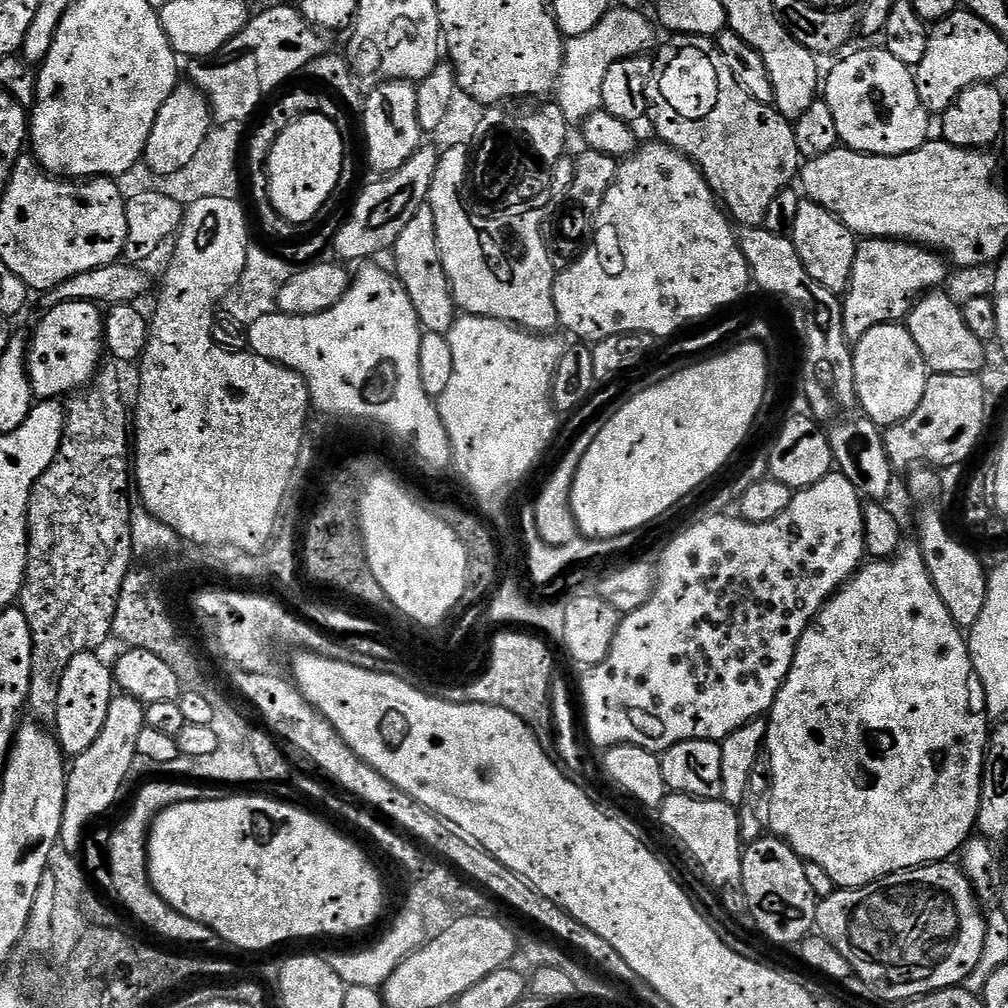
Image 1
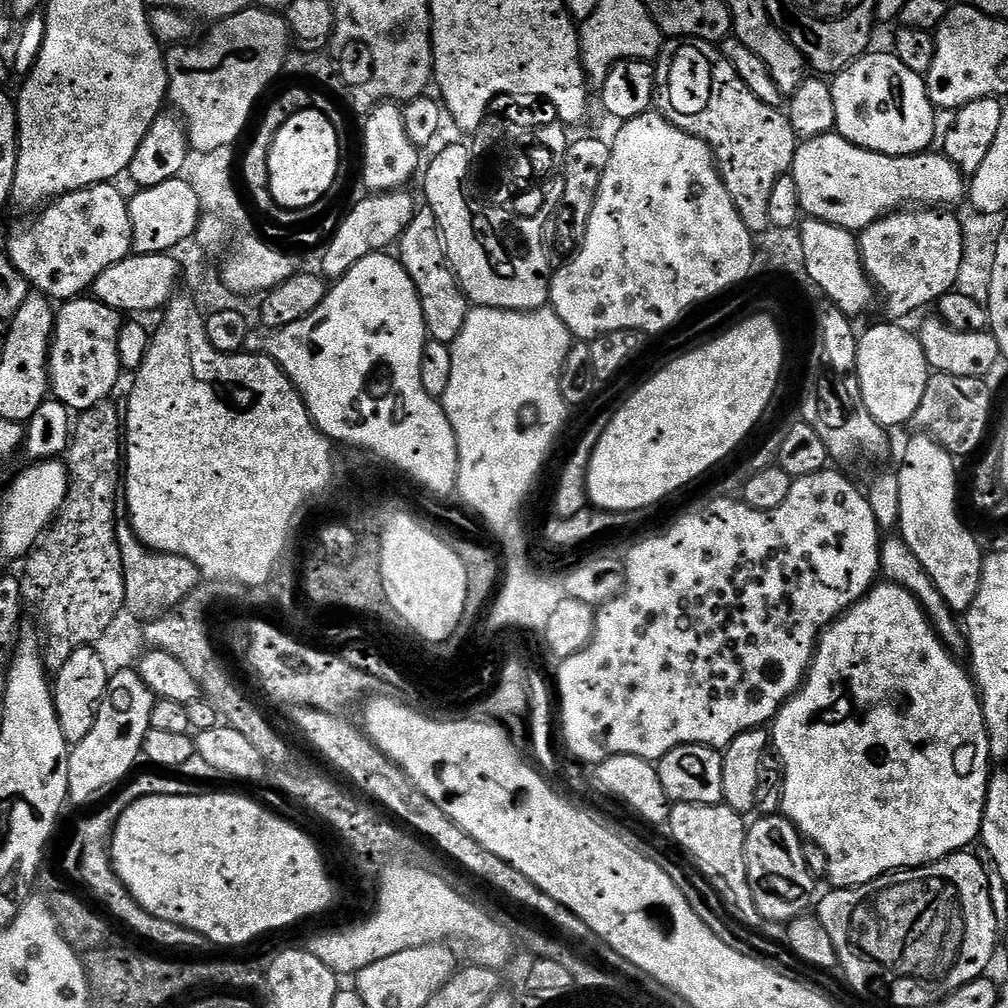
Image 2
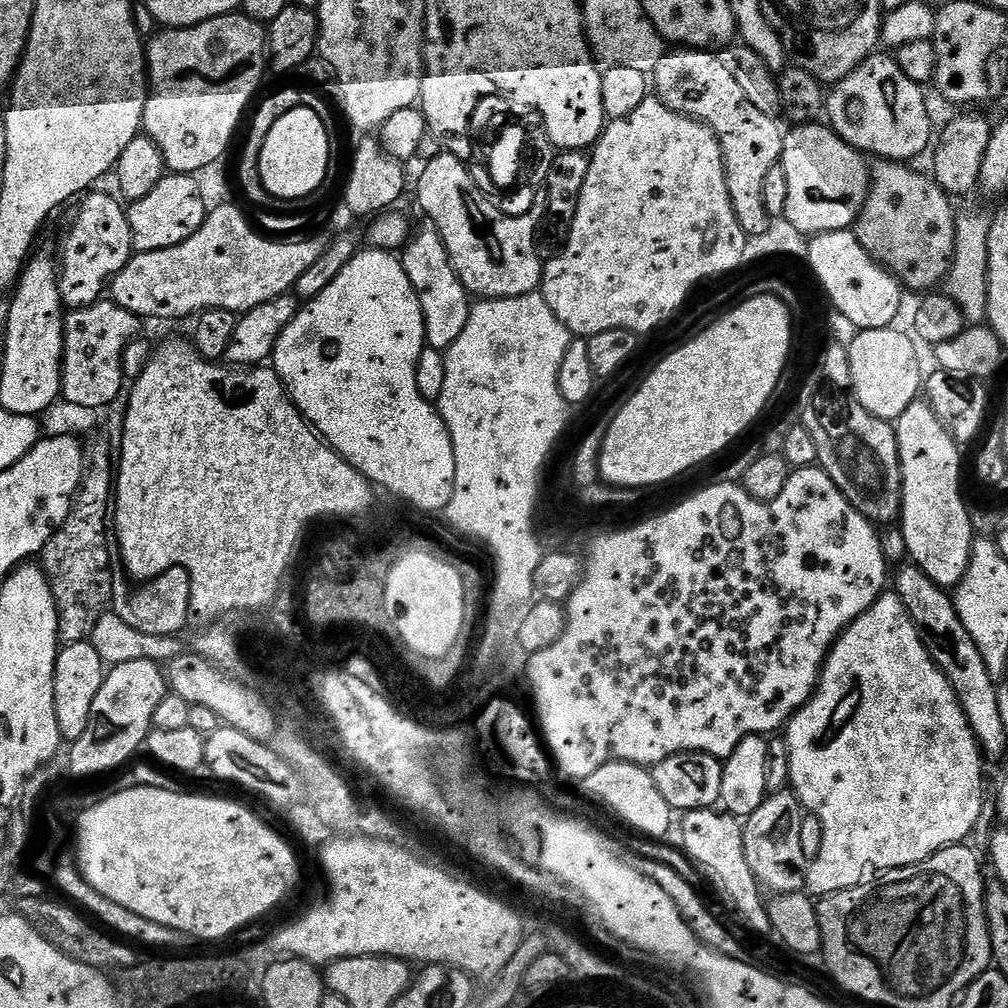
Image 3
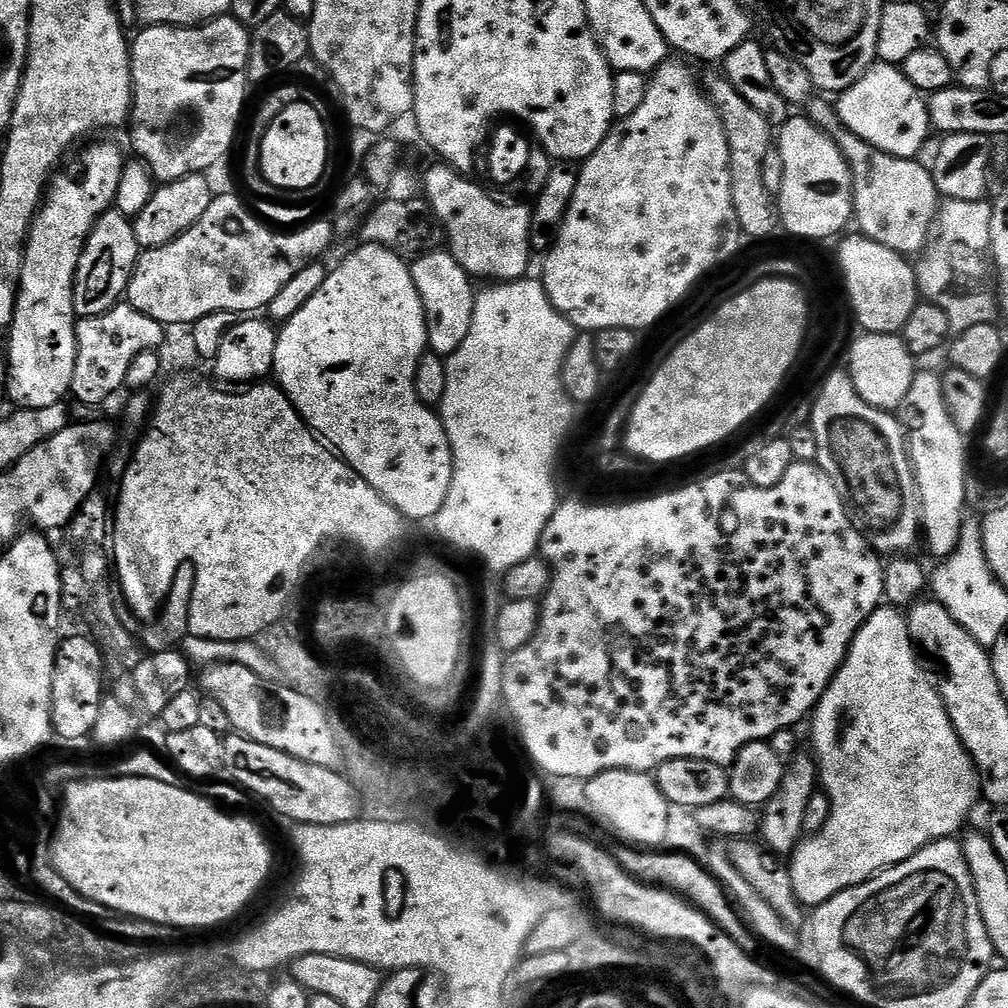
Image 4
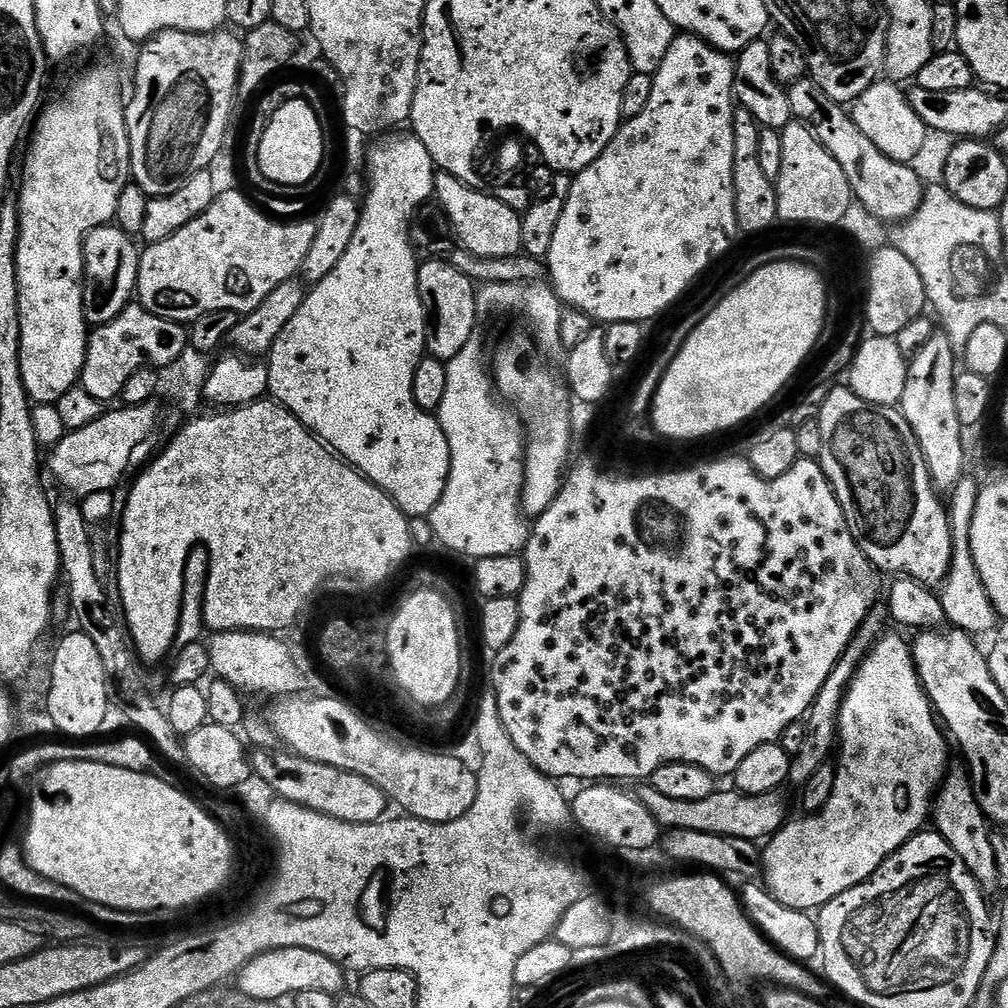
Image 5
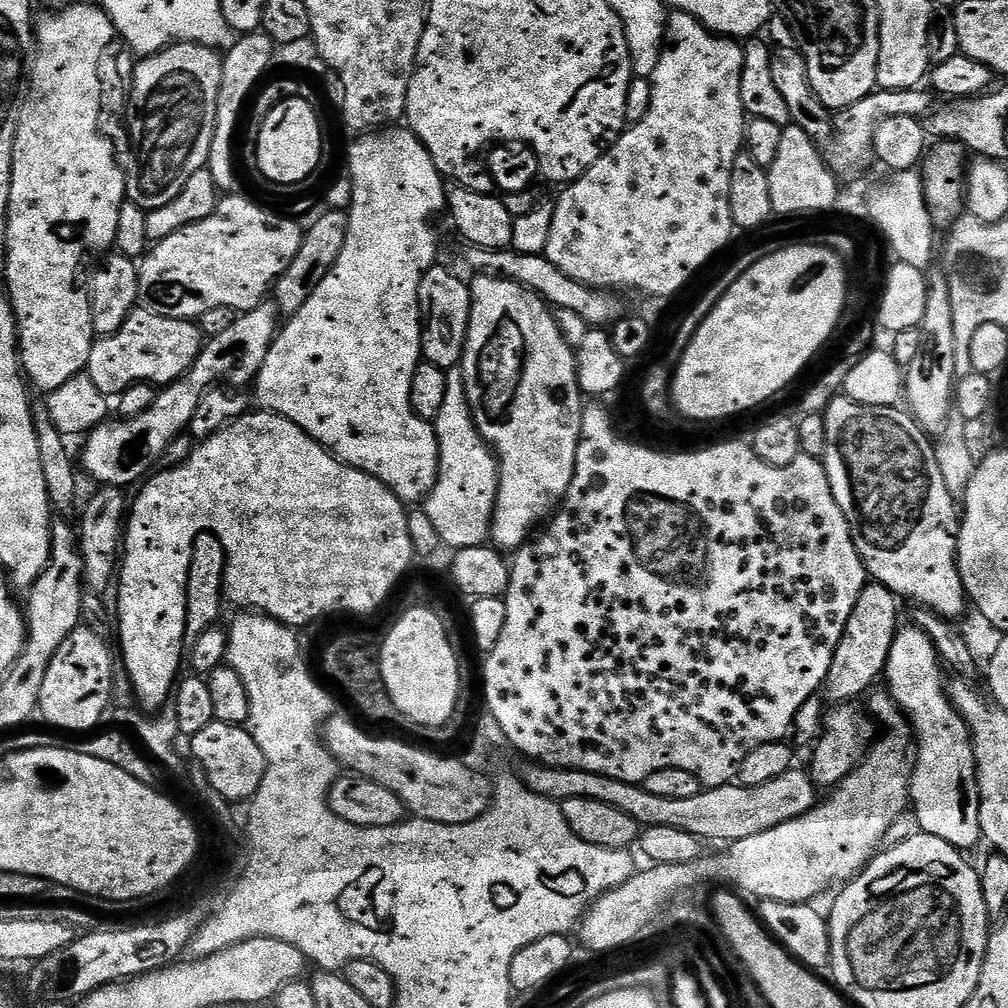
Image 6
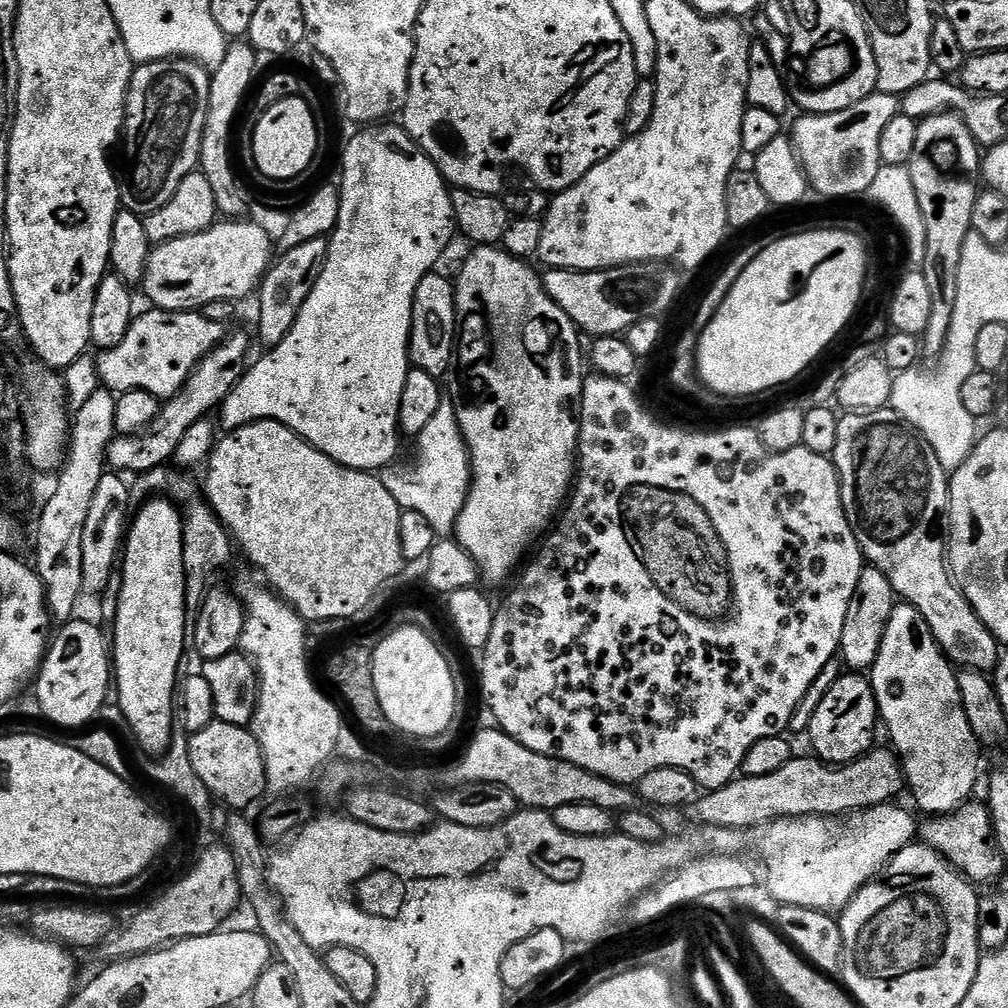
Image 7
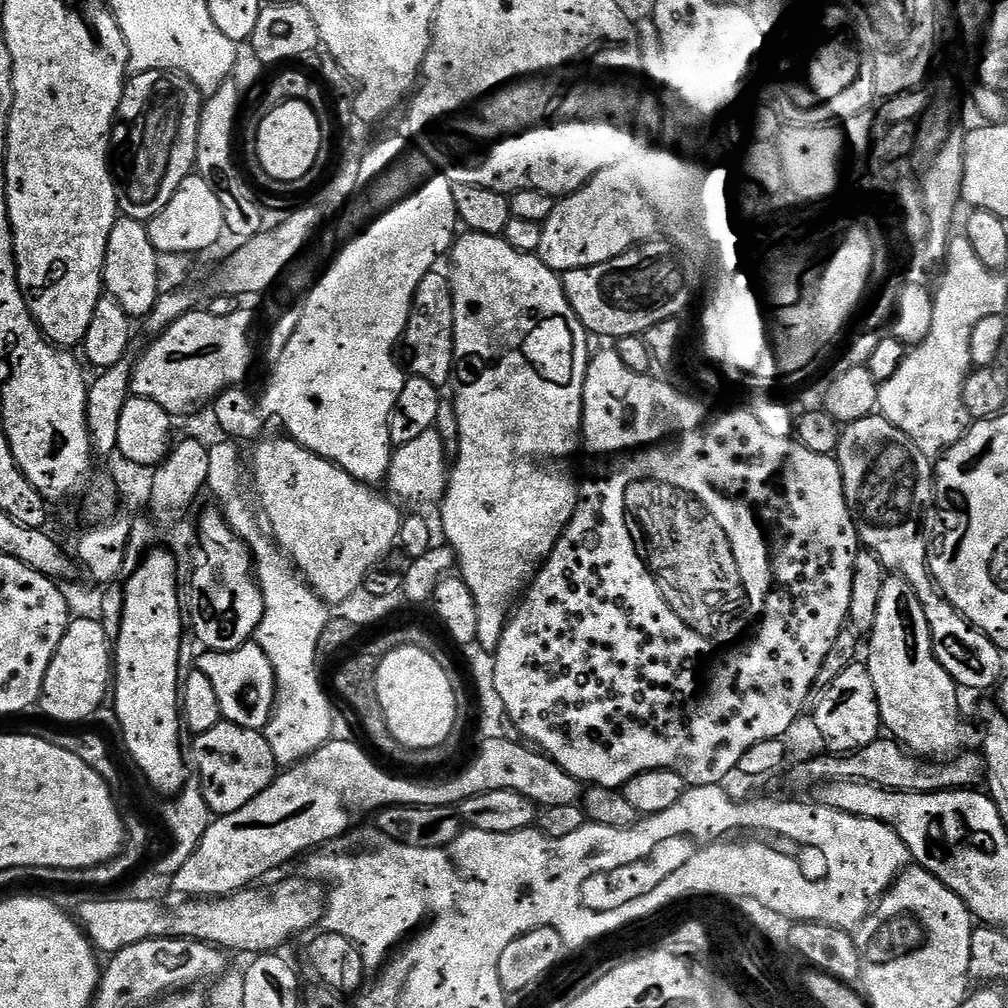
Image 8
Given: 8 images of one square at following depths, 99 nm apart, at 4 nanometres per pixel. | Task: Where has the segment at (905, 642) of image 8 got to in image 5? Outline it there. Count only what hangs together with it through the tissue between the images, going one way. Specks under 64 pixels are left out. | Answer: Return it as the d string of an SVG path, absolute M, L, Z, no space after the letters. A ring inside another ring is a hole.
M953 767L945 775L944 782L940 785L934 797L934 828L942 838L946 838L946 842L952 847L954 854L958 854L958 858L962 858L962 862L966 862L966 870L970 870L970 874L976 879L976 884L980 891L985 894L991 894L992 891L997 891L1000 888L1000 883L998 882L998 862L994 862L993 829L990 827L988 817L985 816L984 811L978 806L976 795L972 789L972 781L966 775L965 769L963 767L955 768Z

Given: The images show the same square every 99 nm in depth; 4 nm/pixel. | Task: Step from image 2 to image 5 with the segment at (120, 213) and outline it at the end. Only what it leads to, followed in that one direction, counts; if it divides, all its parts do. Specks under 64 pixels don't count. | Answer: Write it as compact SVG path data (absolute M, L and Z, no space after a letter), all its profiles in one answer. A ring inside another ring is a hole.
M115 226L96 228L84 240L84 318L89 325L109 324L133 303L141 249L129 233ZM134 240L134 241L132 241Z

